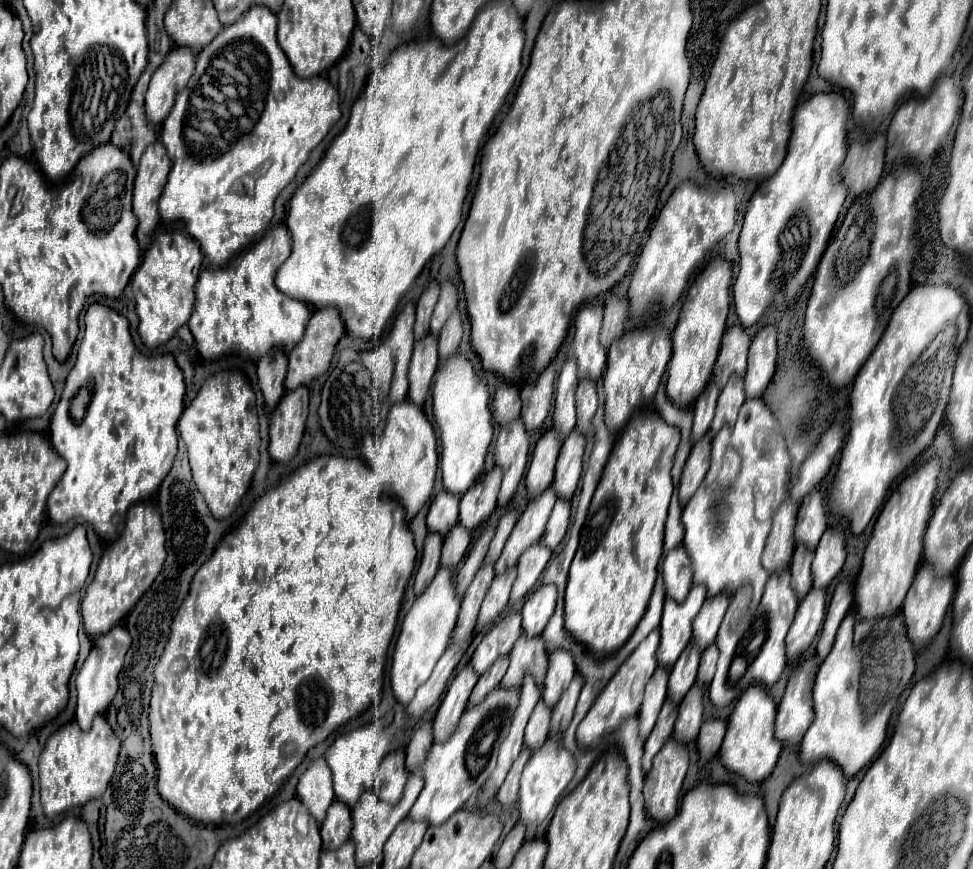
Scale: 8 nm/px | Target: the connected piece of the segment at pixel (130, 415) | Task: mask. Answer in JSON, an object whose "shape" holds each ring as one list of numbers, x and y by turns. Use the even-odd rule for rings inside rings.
{"shape":[[99,303,89,305,85,313,85,337,79,347,77,363,67,377,61,401,49,425,51,443,55,451,59,457,67,461,67,471,63,479,57,483,57,487,47,499,49,517,59,525,67,523,73,517,81,517,93,525,99,537,107,541,115,541,125,527,123,523,125,511,133,503,153,495,173,467,173,459,177,455,177,439,179,439,177,421,185,409,183,397,185,397,183,371,175,363,173,355,147,357,139,353,131,341,129,321,123,315],[81,387,93,387,93,393,91,393,87,415,77,425,69,417,69,403]]}

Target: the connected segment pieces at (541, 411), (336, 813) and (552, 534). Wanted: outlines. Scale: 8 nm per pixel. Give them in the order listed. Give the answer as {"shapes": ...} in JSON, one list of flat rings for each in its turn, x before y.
{"shapes":[[[549,365,537,383,525,385,521,389,521,399,523,399,523,411,521,419,525,423,525,429,537,431,541,429,545,417,549,415,551,403,553,403,553,391,555,391,555,369]],[[335,801,329,811,327,819,321,825,321,837,323,837,323,849,325,851,335,851,339,849,351,833,351,811,345,807,345,803]],[[557,499,553,515,549,517,549,523,545,527,545,535,541,537,539,543,549,547,549,549,555,549,567,533,569,517,571,517,571,503,565,501,565,499]]]}

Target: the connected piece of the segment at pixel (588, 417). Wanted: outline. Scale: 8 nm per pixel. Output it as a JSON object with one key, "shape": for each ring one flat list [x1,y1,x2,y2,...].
{"shape":[[581,379,577,387,577,429,585,433,597,411,597,389,591,379]]}

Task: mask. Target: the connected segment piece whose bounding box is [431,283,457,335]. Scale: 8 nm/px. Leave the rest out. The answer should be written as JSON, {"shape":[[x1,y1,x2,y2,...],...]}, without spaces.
{"shape":[[443,283,441,285,441,295,439,295,433,319,431,319,431,333,433,335,441,333,445,321,455,311,455,307,457,307,457,289,451,283]]}

